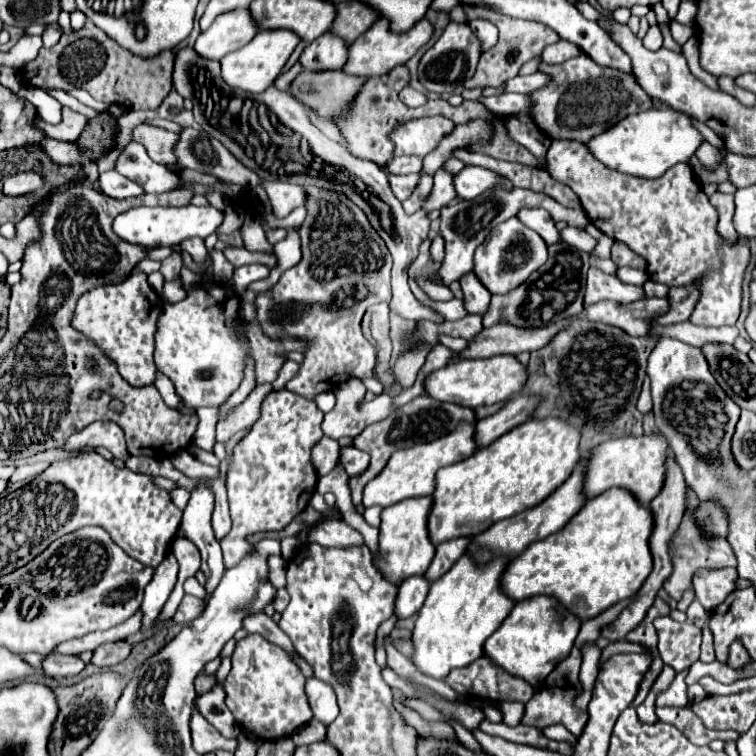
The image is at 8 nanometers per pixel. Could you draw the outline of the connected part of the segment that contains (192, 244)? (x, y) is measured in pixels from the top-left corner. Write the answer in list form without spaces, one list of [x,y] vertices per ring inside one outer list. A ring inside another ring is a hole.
[[[188,238],[180,244],[180,248],[184,252],[188,252],[196,262],[202,262],[206,258],[206,246],[204,246],[202,238]]]

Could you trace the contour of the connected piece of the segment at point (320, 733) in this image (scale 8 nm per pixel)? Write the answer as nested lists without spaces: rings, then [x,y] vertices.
[[[313,718],[308,724],[295,731],[291,738],[296,746],[304,746],[324,740],[326,734],[327,726]]]

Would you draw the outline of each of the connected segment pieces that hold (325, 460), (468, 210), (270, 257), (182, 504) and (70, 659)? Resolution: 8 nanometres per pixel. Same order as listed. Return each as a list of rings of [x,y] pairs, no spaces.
[[[328,436],[320,438],[318,444],[312,448],[312,464],[318,470],[318,474],[328,474],[340,456],[340,444]]]
[[[492,188],[474,200],[460,200],[458,204],[452,204],[452,206],[446,206],[446,210],[440,210],[440,220],[442,220],[440,232],[446,240],[446,258],[440,268],[442,280],[452,282],[452,280],[458,280],[464,272],[470,272],[472,270],[472,254],[482,244],[482,240],[488,236],[488,232],[494,226],[498,226],[500,222],[514,216],[518,212],[518,208],[524,208],[524,206],[526,208],[544,208],[550,212],[554,222],[564,220],[564,222],[568,222],[568,226],[584,228],[588,224],[588,216],[582,208],[566,208],[560,202],[556,202],[554,198],[550,198],[544,193],[528,190],[528,188],[512,188],[512,190]]]
[[[230,248],[230,250],[224,250],[224,256],[226,256],[234,266],[252,264],[252,262],[260,262],[260,264],[268,264],[268,266],[274,266],[274,264],[276,264],[274,254],[250,252],[250,250],[246,250],[246,248]]]
[[[176,488],[170,492],[170,495],[174,505],[177,506],[180,510],[184,510],[188,504],[190,494],[182,488]]]
[[[52,652],[52,654],[44,656],[44,660],[42,660],[44,674],[48,674],[52,678],[74,676],[74,674],[82,672],[84,666],[86,664],[78,656],[64,656],[64,654],[58,654],[58,652]]]

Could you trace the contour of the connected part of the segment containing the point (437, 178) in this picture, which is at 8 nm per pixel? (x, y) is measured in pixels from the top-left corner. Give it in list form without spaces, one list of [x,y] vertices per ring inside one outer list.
[[[438,170],[434,174],[434,186],[432,192],[428,194],[428,198],[422,204],[424,212],[432,212],[432,210],[440,210],[444,208],[452,198],[456,198],[456,192],[452,192],[452,174]]]

